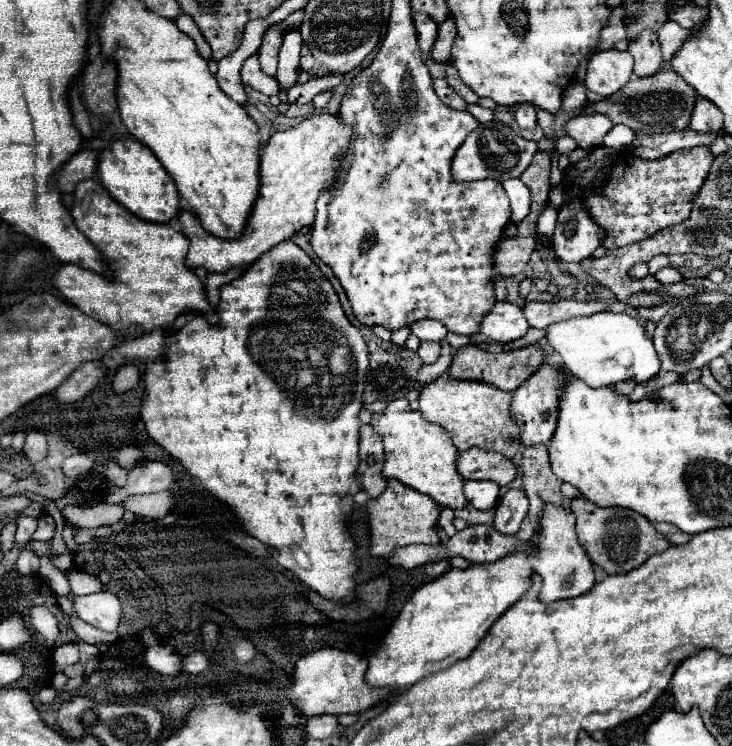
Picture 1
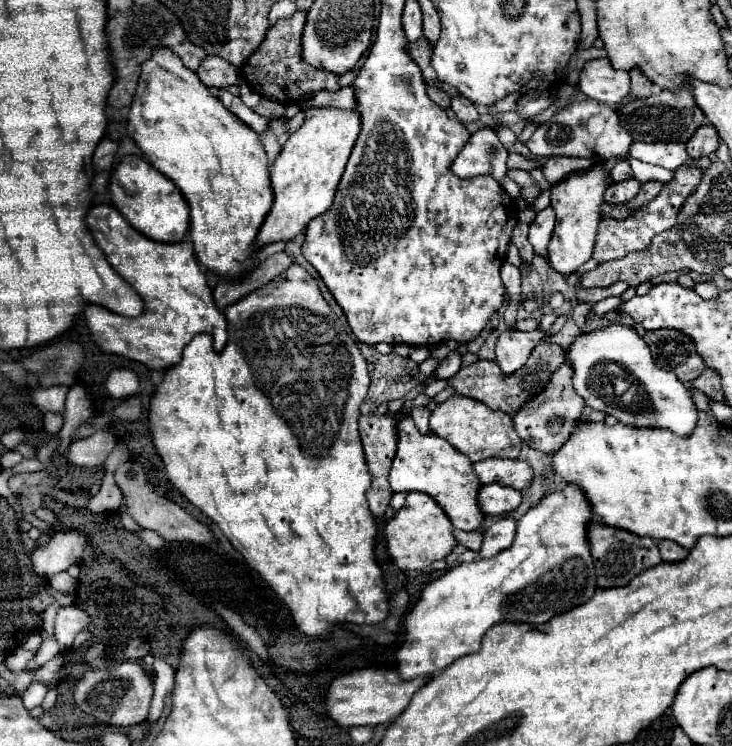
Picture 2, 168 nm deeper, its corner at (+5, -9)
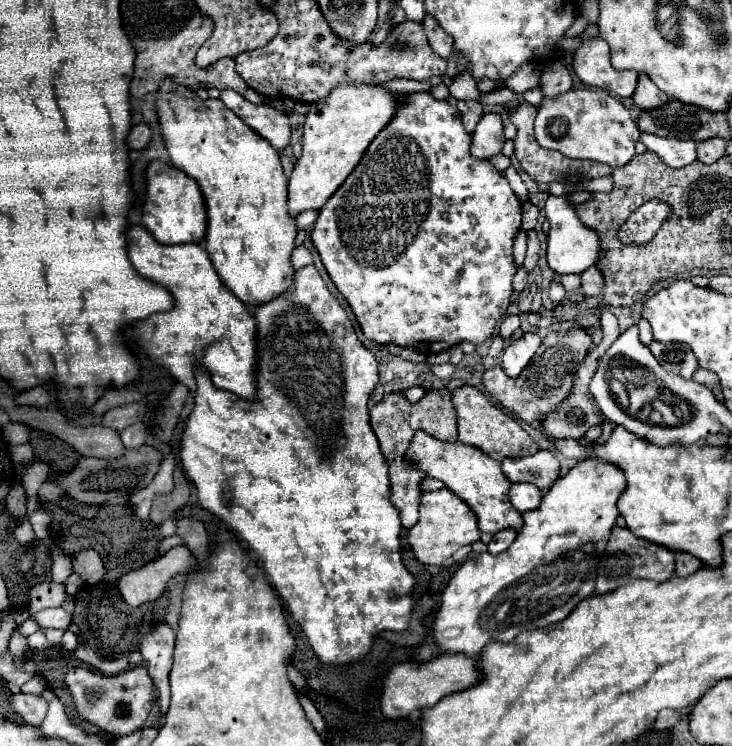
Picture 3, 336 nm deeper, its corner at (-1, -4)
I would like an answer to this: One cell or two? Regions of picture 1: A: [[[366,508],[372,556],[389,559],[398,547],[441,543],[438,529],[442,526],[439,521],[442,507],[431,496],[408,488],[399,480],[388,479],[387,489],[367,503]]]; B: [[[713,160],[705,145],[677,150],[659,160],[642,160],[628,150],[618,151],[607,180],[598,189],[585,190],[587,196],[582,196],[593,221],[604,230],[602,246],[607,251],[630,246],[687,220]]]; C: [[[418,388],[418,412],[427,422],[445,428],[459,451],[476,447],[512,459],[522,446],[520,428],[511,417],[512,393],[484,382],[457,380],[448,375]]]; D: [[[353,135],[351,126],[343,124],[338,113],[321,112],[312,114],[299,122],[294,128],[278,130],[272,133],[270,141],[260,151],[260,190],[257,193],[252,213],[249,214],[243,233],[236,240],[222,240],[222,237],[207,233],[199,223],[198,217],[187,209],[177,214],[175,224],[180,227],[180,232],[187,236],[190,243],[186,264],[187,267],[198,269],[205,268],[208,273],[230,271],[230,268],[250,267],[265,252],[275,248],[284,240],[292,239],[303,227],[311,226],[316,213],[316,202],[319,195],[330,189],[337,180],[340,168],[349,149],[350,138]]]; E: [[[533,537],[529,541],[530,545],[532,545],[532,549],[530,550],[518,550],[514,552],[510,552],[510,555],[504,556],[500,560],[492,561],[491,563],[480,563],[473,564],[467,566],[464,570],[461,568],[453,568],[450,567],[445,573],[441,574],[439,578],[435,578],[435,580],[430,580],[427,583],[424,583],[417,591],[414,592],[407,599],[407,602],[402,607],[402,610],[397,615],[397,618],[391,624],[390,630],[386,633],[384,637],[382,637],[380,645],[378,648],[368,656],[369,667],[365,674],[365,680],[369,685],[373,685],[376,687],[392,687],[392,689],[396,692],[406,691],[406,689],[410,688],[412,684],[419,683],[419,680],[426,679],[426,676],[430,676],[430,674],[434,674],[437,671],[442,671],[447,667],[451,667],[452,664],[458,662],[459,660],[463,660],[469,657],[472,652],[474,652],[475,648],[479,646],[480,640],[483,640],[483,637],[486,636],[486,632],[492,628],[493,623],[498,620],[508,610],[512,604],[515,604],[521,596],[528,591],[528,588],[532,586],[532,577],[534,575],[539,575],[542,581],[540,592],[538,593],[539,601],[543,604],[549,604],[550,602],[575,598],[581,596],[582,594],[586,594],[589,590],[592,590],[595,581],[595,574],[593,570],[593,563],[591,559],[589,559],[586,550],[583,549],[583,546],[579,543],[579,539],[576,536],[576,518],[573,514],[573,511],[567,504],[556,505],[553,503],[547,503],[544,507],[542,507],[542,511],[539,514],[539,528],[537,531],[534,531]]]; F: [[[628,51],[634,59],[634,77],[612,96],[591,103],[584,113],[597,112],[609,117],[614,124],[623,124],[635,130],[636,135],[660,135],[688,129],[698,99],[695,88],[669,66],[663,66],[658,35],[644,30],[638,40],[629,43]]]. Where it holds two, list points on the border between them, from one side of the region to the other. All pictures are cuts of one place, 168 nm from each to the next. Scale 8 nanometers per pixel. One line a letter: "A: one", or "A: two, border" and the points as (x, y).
A: one
B: one
C: one
D: one
E: one
F: two, border (663, 67), (650, 76), (635, 76)

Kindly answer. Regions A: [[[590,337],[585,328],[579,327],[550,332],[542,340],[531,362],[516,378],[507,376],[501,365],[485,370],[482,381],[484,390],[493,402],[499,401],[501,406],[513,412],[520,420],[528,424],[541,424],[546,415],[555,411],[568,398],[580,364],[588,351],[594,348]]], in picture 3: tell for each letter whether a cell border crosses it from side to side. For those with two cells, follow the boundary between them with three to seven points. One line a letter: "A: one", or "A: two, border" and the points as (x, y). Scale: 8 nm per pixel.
A: one

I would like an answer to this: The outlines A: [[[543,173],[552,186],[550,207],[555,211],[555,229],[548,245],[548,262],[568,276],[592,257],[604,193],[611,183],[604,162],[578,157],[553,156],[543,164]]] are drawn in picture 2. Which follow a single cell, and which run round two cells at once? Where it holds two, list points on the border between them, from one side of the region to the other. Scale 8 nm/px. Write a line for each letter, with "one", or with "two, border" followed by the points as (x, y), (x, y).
A: two, border (594, 161), (588, 168), (572, 172), (552, 186)

